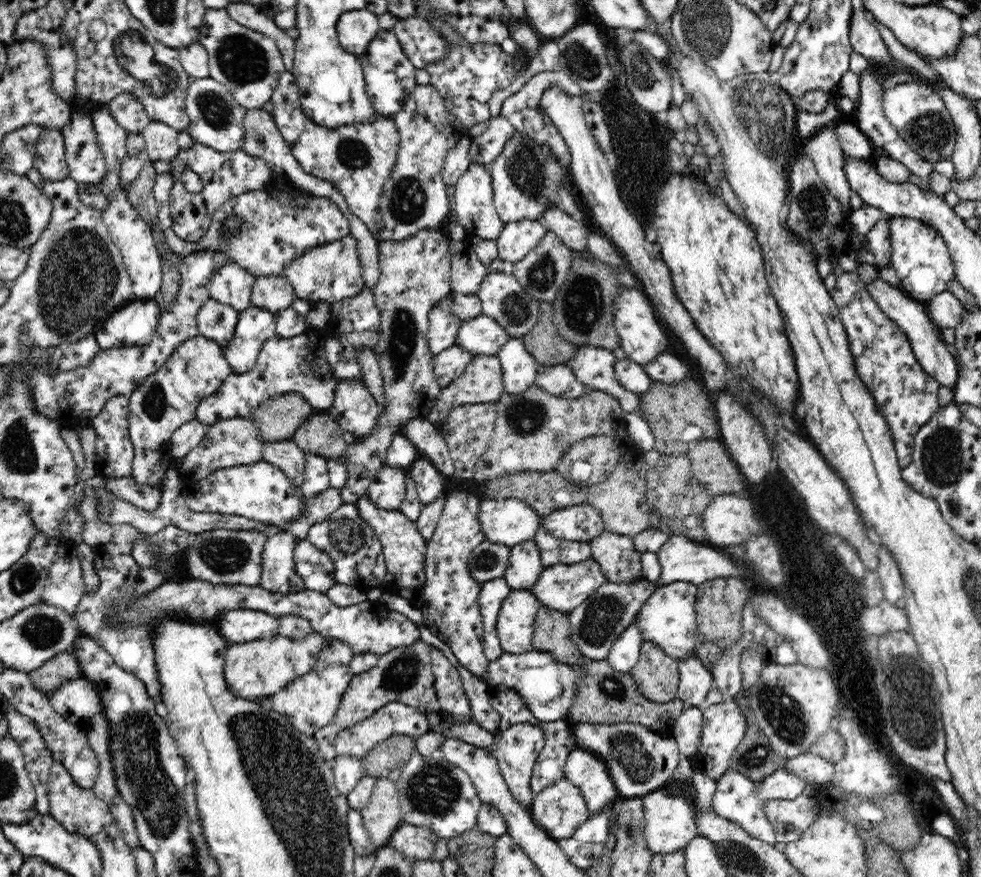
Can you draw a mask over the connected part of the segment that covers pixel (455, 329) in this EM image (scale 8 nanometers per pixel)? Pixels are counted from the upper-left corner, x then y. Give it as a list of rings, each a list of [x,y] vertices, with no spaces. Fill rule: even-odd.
[[[453,293],[446,294],[442,300],[438,300],[438,304],[434,304],[428,310],[429,330],[427,340],[430,353],[433,356],[457,344],[463,321],[458,319],[458,316],[454,315],[453,310],[451,310],[453,298]]]

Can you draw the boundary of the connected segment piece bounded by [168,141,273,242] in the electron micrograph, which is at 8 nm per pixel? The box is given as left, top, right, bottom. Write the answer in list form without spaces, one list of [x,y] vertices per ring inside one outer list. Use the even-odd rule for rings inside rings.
[[[192,142],[187,148],[179,148],[178,154],[168,160],[169,172],[172,175],[172,190],[169,196],[171,228],[176,236],[194,242],[200,240],[211,225],[213,214],[226,200],[245,192],[266,189],[270,185],[273,170],[260,157],[252,156],[241,148],[231,153],[218,152],[203,144]],[[186,170],[196,172],[202,180],[202,190],[198,193],[188,192],[180,176]]]

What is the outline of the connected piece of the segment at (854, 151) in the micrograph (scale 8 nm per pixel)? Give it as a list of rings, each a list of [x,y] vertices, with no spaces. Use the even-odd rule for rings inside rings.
[[[849,119],[835,125],[835,133],[840,141],[843,152],[852,158],[873,160],[874,147],[871,140]]]

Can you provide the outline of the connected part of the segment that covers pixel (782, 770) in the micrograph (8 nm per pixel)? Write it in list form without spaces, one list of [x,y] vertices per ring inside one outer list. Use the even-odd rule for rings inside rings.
[[[782,764],[762,780],[752,781],[742,773],[728,770],[717,780],[716,790],[712,798],[712,809],[717,816],[736,824],[745,830],[751,838],[767,844],[777,842],[775,829],[767,816],[767,806],[771,801],[796,800],[806,786],[797,774],[790,772]]]

